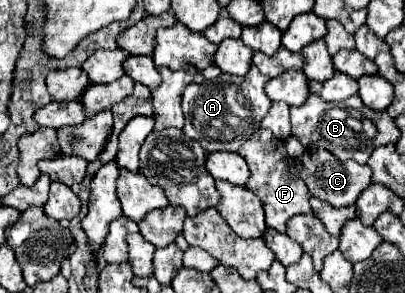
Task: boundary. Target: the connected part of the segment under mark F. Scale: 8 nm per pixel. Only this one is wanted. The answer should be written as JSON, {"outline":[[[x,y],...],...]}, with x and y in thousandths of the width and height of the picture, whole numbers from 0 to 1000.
{"outline":[[[635,440],[635,454],[625,454],[625,468],[605,481],[605,495],[595,495],[590,522],[605,536],[620,584],[620,611],[605,638],[644,679],[659,775],[674,775],[689,795],[704,795],[704,768],[723,734],[768,727],[763,652],[753,645],[753,625],[743,618],[743,604],[733,604],[733,556],[709,529],[704,481],[674,468],[674,454],[664,454],[659,440]]]}

